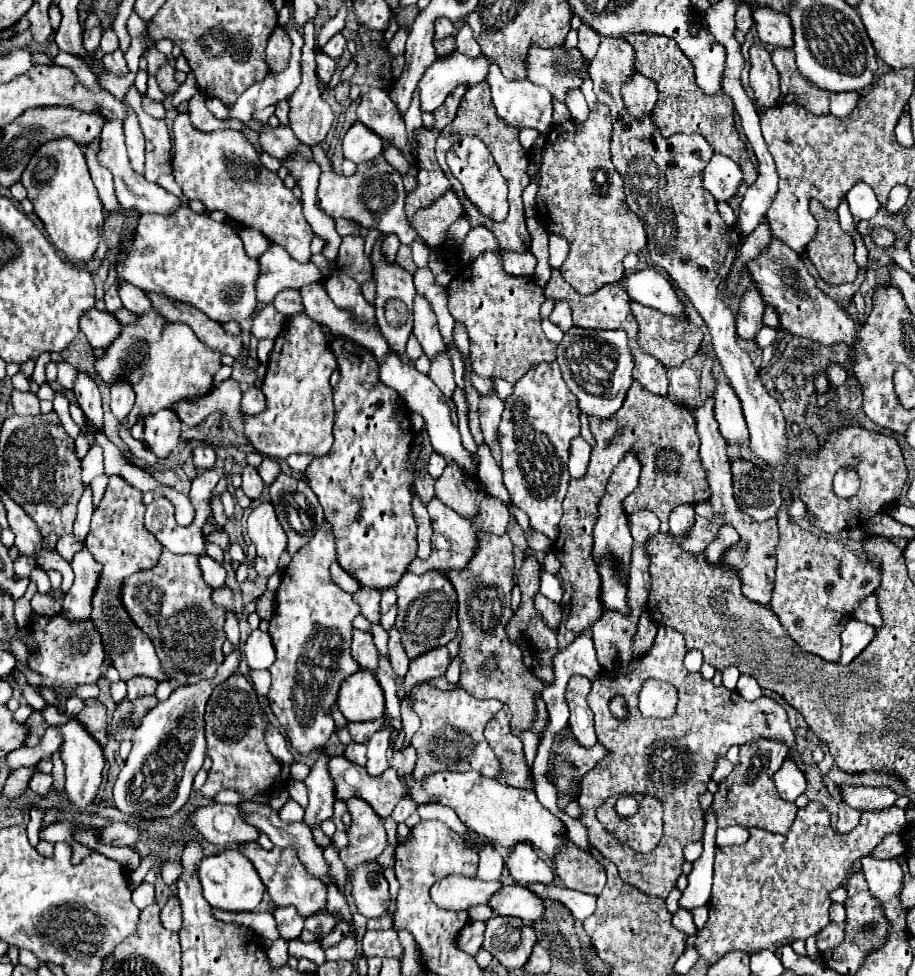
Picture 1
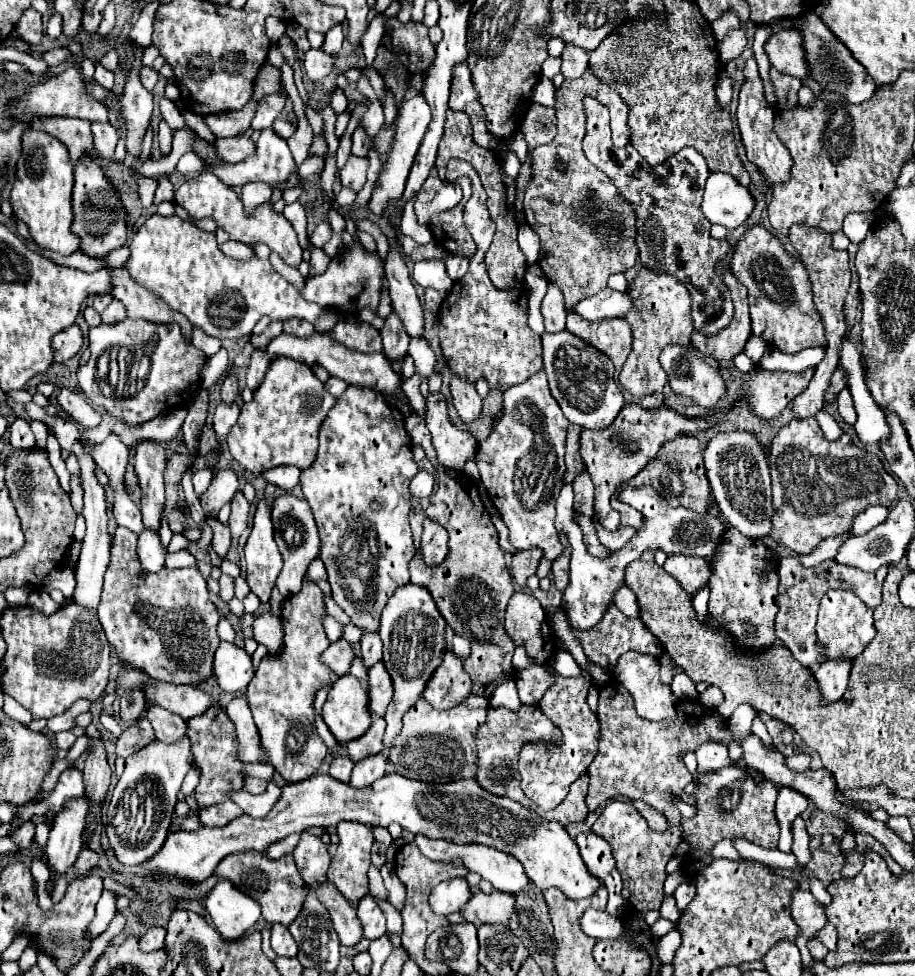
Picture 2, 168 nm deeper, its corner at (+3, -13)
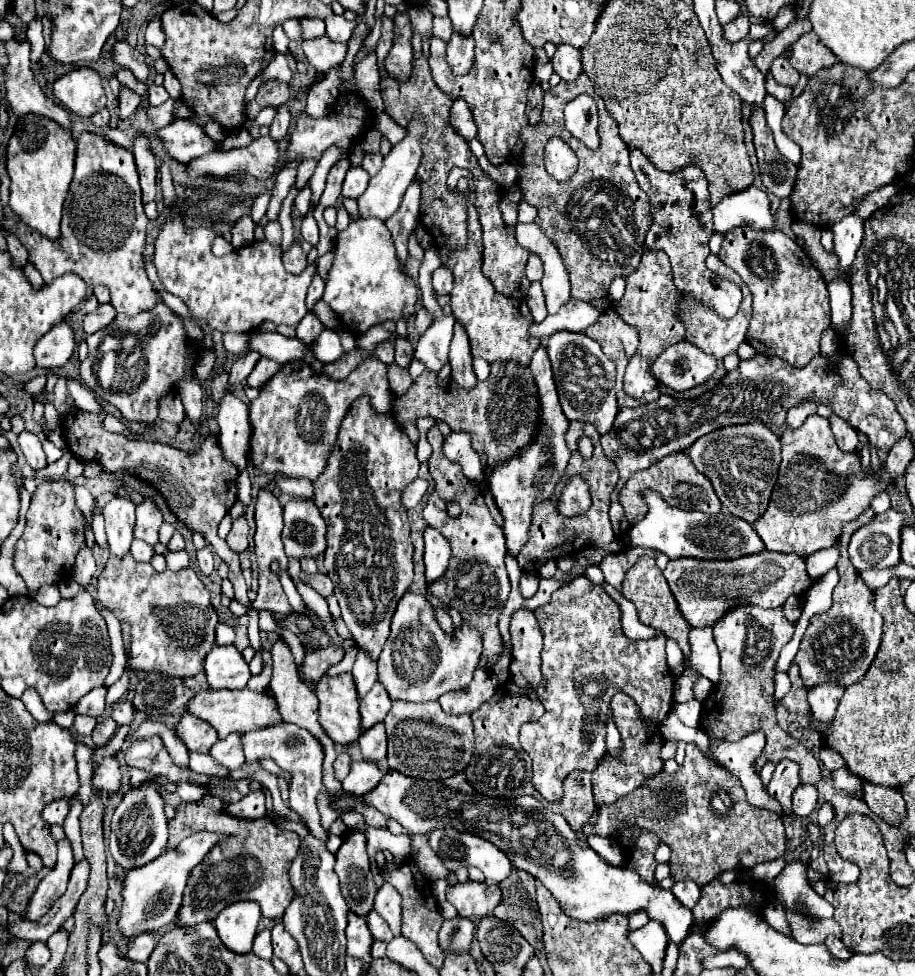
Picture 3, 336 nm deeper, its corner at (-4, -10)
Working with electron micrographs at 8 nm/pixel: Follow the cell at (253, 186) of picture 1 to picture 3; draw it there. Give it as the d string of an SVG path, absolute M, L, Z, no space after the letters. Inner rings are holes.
M298 243L292 245L292 249L282 257L282 261L284 261L284 269L292 275L300 275L304 271L304 267L308 265L306 263L306 253L302 251L302 247Z

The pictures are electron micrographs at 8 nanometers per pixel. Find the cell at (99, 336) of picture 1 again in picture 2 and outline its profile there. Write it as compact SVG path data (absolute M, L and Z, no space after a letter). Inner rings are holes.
M77 324L65 328L57 336L53 336L53 350L55 350L55 362L65 362L71 356L75 356L85 344L85 336Z

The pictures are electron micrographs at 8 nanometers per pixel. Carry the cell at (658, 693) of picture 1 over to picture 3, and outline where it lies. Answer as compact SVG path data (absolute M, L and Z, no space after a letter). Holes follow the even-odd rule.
M696 745L686 747L684 763L678 767L674 775L668 775L662 769L660 773L656 773L656 777L650 777L648 783L644 781L640 789L620 797L615 803L602 805L596 823L592 826L586 824L582 829L582 834L612 837L616 835L620 827L638 827L638 829L648 829L650 833L654 833L660 839L660 843L668 845L672 851L670 861L668 861L670 877L674 881L694 881L700 887L710 883L720 871L752 869L758 863L782 857L784 843L786 843L782 819L774 813L768 813L766 809L748 805L740 781L736 781L736 777L732 777L726 769L720 769L710 759L706 759Z

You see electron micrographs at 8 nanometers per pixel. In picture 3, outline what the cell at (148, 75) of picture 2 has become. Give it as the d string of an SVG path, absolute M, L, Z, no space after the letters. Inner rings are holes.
M126 41L114 43L112 61L120 67L128 67L136 75L136 79L140 79L140 81L148 79L148 65L144 61L144 55L140 55L134 47L128 47Z

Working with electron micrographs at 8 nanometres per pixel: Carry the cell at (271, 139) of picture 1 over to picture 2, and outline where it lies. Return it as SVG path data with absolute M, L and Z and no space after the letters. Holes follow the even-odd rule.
M235 136L235 138L219 138L215 142L215 148L219 152L219 156L229 162L229 164L237 164L249 156L253 156L255 150L255 142L249 136Z

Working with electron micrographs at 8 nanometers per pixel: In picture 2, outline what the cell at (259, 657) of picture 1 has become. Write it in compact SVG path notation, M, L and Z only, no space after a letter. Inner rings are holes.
M221 642L215 652L213 674L223 690L237 692L247 688L255 676L255 668L251 656L243 648L235 646L233 642Z

